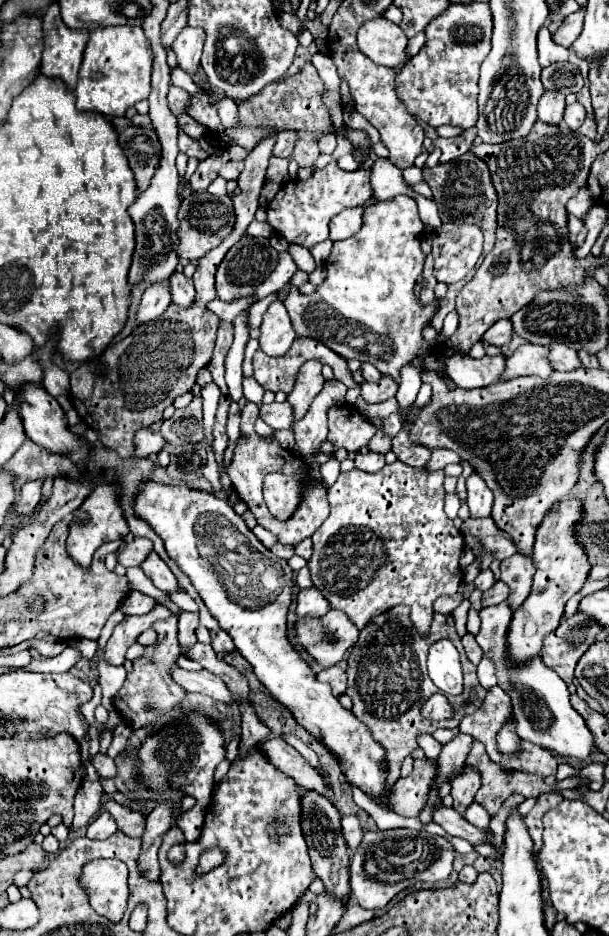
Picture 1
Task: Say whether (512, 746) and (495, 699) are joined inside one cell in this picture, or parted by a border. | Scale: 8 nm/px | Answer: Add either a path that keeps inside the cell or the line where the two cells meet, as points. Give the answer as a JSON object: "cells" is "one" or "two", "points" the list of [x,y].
{"cells":"two","points":[[501,755],[500,751],[498,751],[497,736],[498,733],[501,731],[501,728],[504,728],[505,724],[508,724],[513,718]]}

